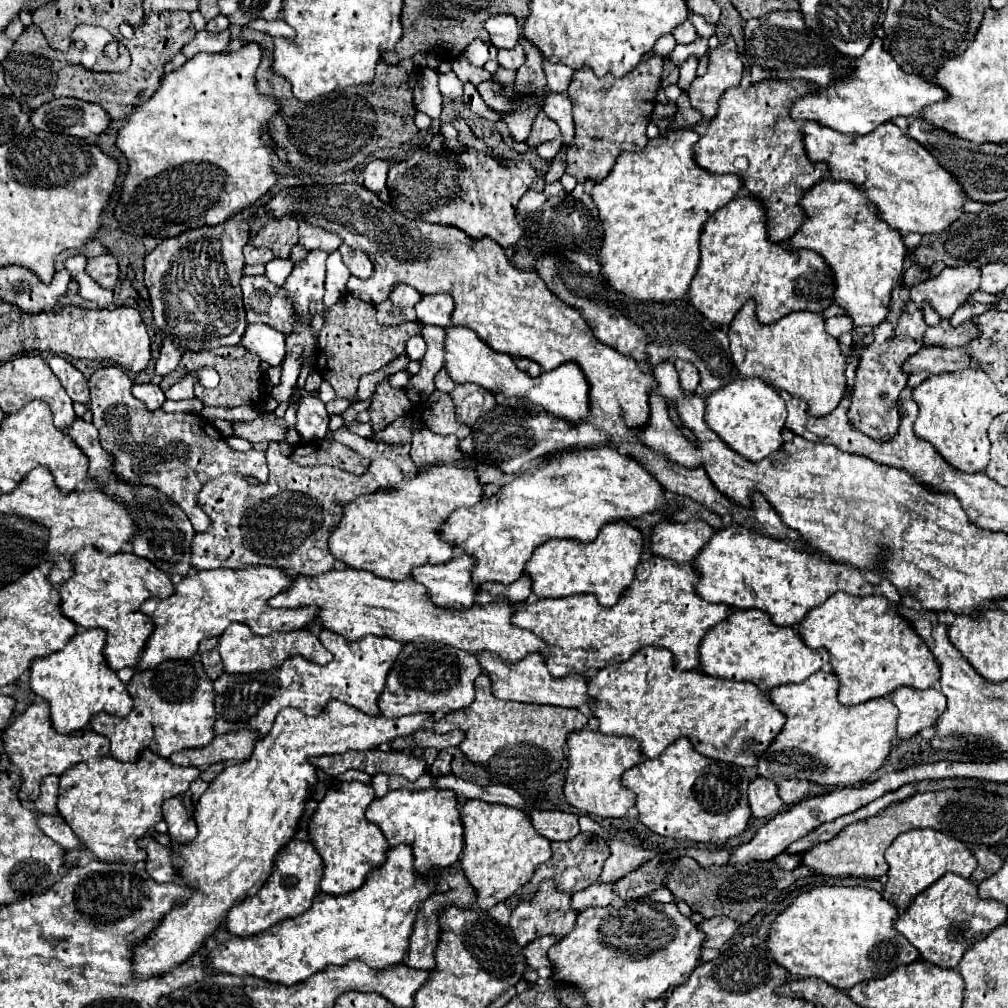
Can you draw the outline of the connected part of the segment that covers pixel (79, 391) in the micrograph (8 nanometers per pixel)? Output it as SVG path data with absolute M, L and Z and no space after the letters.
M54 356L50 358L50 368L52 372L58 376L58 380L62 382L62 386L66 388L68 396L74 400L74 402L84 402L88 404L90 400L90 394L88 394L88 386L86 386L86 378L64 358L60 356Z

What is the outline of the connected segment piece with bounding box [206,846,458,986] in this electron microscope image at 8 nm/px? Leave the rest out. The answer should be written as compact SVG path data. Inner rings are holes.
M410 846L390 848L386 852L386 862L372 870L358 890L342 896L326 896L320 892L304 914L282 920L266 932L248 938L236 936L218 944L208 952L206 966L224 974L256 976L274 984L292 986L328 964L344 966L350 960L362 960L376 970L400 964L406 958L406 944L418 906L426 896L434 894L440 876L458 872L456 868L446 868L436 878L420 878L414 874L412 862Z

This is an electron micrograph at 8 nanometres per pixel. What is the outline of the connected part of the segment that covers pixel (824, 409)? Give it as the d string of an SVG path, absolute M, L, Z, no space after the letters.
M750 300L744 304L744 308L736 314L734 322L730 324L728 330L728 338L730 338L730 350L732 350L732 360L734 366L738 368L742 378L754 378L758 376L760 380L774 384L774 388L778 390L786 390L792 396L798 396L802 400L806 400L808 404L808 412L812 416L826 416L830 414L838 402L844 398L846 392L846 356L842 354L842 348L838 344L838 340L834 336L830 336L824 328L824 318L820 314L810 314L810 312L792 312L784 318L780 318L774 324L762 326L756 320L756 304Z

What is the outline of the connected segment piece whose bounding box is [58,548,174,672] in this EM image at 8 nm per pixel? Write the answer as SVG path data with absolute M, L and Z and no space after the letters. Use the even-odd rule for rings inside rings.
M84 548L70 556L74 574L70 580L58 586L60 610L62 614L82 628L102 628L106 630L104 658L108 666L116 672L120 668L134 668L142 654L154 624L148 616L138 612L138 606L152 596L168 598L174 590L166 572L154 568L150 560L142 560L134 554L112 554L106 556L94 548Z

